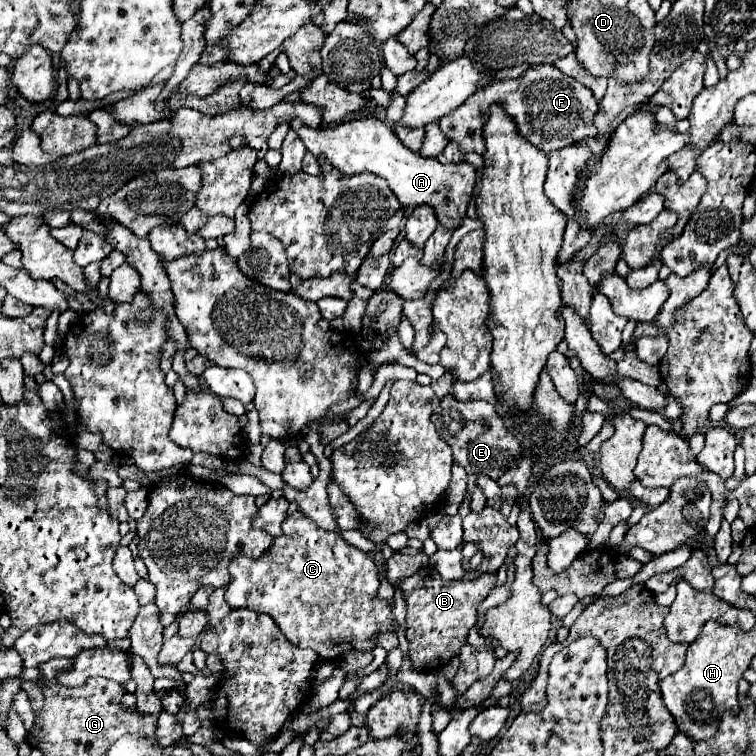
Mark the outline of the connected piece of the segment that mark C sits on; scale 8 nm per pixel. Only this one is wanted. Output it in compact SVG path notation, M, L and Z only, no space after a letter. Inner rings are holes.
M294 512L282 522L282 536L274 538L272 546L260 558L236 554L228 564L228 572L230 584L226 586L226 602L230 608L250 608L270 614L292 644L312 648L324 660L340 658L348 650L372 650L368 642L372 634L396 628L392 604L376 596L380 580L374 558L350 546L338 534L318 528L302 512Z

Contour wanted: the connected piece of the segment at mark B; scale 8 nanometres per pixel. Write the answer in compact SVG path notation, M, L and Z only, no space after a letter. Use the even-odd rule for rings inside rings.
M420 568L416 574L400 580L396 588L402 592L408 616L406 616L406 638L412 668L418 672L434 672L458 656L464 646L468 630L476 624L476 608L496 586L496 574L484 572L476 580L442 580L432 568Z

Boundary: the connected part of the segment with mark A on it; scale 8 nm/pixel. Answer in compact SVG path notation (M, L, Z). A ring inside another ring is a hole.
M294 118L290 122L290 128L302 138L302 142L306 144L306 148L314 154L314 156L326 156L328 162L332 162L332 166L336 166L338 170L346 172L346 174L356 174L356 172L374 172L376 176L382 176L388 180L388 186L392 188L392 192L398 196L402 206L420 206L420 204L428 204L436 210L436 218L442 226L446 226L448 230L454 230L456 226L460 226L463 218L467 217L467 208L471 201L471 195L475 186L476 168L468 164L468 162L458 162L458 164L440 164L436 158L422 158L420 154L412 152L410 148L402 146L402 142L398 140L398 136L390 130L388 124L376 120L376 118L358 118L358 120L350 120L350 122L342 122L334 128L308 128L304 122L300 122L298 118Z

